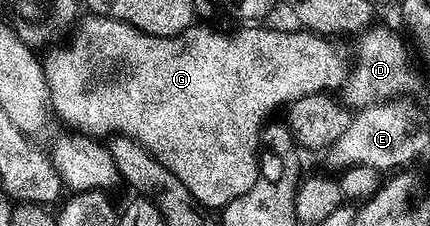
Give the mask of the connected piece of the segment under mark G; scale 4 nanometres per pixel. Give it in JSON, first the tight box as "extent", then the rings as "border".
{"extent":[42,16,347,208],"border":[[[87,16],[87,19],[83,23],[81,22],[74,27],[74,30],[76,30],[75,35],[71,38],[71,46],[55,46],[48,52],[47,58],[45,54],[42,59],[43,75],[47,78],[47,89],[53,95],[54,117],[56,114],[67,125],[64,127],[85,134],[89,138],[107,140],[112,136],[122,136],[131,138],[134,142],[139,142],[157,161],[165,164],[165,168],[169,168],[169,172],[173,172],[173,176],[177,176],[177,180],[181,180],[181,184],[185,184],[185,188],[189,188],[191,195],[204,208],[227,206],[237,196],[241,196],[245,192],[249,192],[249,188],[253,188],[253,184],[259,175],[259,156],[261,153],[259,136],[263,132],[265,123],[272,117],[270,114],[278,106],[280,108],[286,107],[288,104],[297,101],[301,96],[336,91],[339,87],[342,87],[347,74],[346,64],[344,66],[338,52],[327,43],[330,41],[326,37],[306,28],[266,30],[266,25],[251,24],[246,28],[239,28],[243,30],[235,30],[232,34],[226,34],[223,30],[210,30],[207,26],[192,24],[188,30],[182,30],[179,34],[157,36],[147,34],[136,28],[136,26],[130,26],[128,22],[113,20],[112,18]]]}

